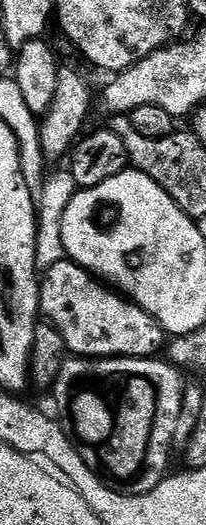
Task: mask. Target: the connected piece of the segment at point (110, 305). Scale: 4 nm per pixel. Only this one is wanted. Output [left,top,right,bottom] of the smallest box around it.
[39,258,169,359]

